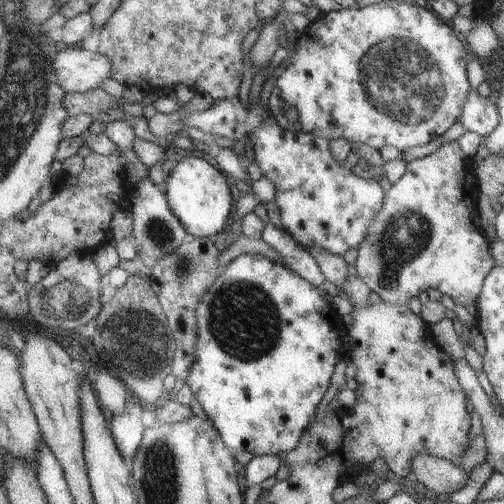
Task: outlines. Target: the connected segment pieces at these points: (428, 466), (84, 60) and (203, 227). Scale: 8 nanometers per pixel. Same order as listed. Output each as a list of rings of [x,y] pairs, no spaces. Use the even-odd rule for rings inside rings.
[[[427,454],[416,455],[411,460],[411,472],[414,472],[417,482],[424,484],[434,495],[457,492],[469,480],[462,466]]]
[[[68,47],[57,51],[53,67],[58,84],[66,93],[85,93],[111,77],[111,62],[98,51]]]
[[[186,156],[178,161],[162,185],[168,204],[176,218],[194,237],[209,237],[222,230],[232,212],[232,194],[224,173],[198,157]]]

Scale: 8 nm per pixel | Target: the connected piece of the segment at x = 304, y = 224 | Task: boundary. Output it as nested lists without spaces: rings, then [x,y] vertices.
[[[239,95],[227,99],[218,99],[205,111],[186,116],[182,133],[190,128],[198,128],[208,135],[226,136],[234,142],[250,139],[254,146],[255,162],[260,165],[264,176],[275,184],[275,200],[279,206],[281,226],[291,234],[305,249],[318,247],[333,255],[344,255],[350,248],[358,248],[366,238],[368,227],[373,218],[384,206],[384,189],[375,179],[360,178],[344,163],[337,162],[330,153],[328,139],[314,133],[285,131],[269,109],[269,104],[254,102],[249,98],[248,106],[242,104]]]

